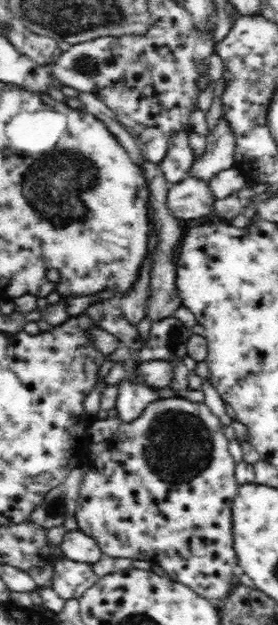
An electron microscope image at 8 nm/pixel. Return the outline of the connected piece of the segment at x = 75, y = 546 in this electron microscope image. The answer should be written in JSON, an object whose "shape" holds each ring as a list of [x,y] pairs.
{"shape":[[[80,528],[67,530],[60,546],[67,558],[88,561],[91,564],[99,561],[103,554],[97,542]]]}

